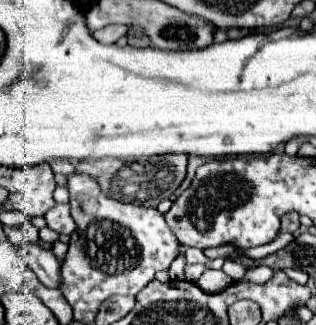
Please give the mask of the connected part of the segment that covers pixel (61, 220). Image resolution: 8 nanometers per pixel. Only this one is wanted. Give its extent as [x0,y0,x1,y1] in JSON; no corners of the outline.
[45,204,75,236]

